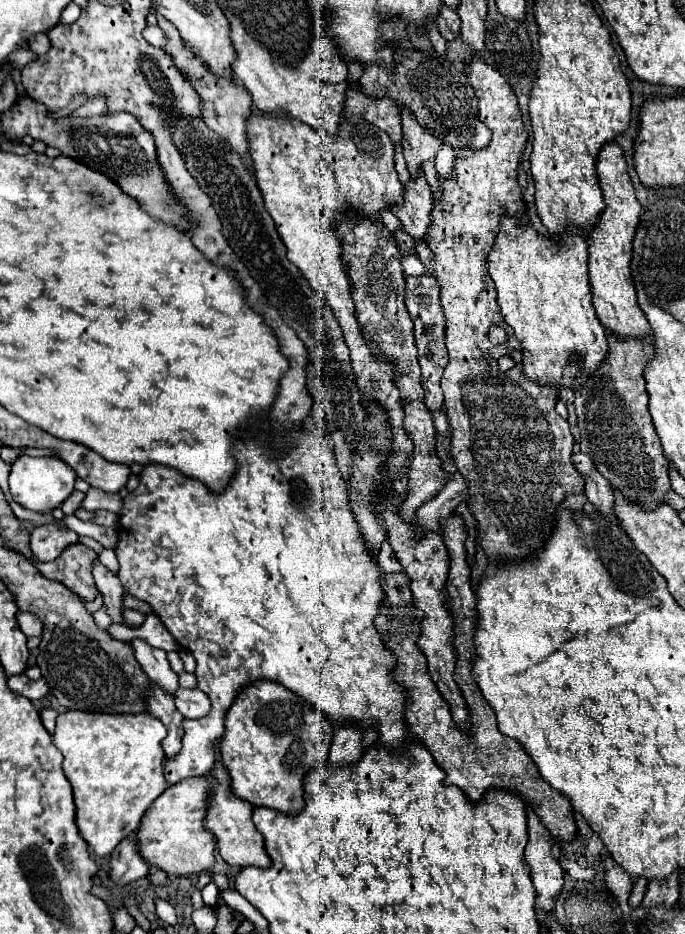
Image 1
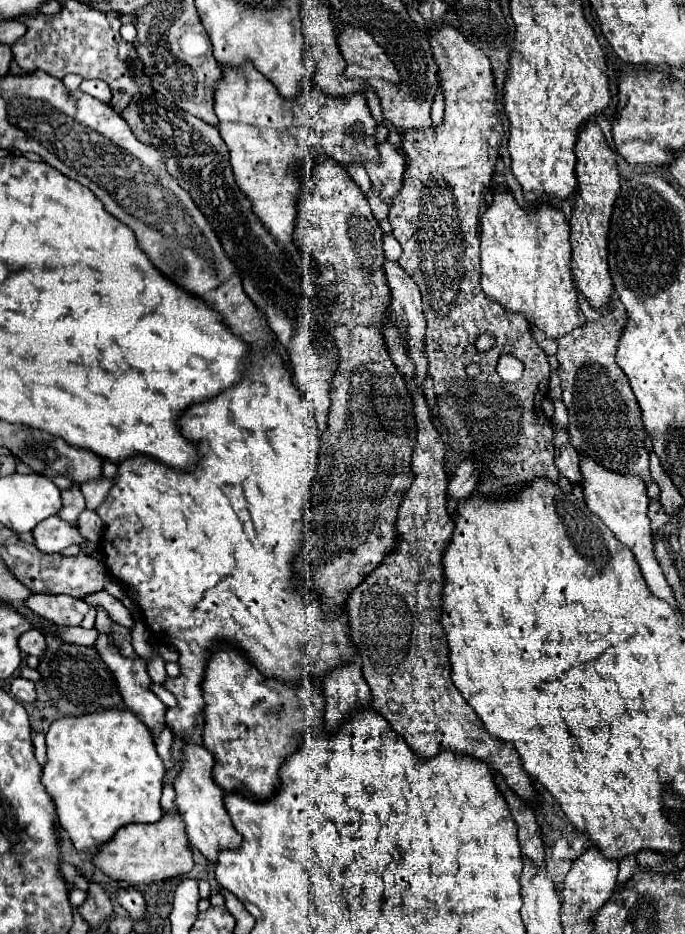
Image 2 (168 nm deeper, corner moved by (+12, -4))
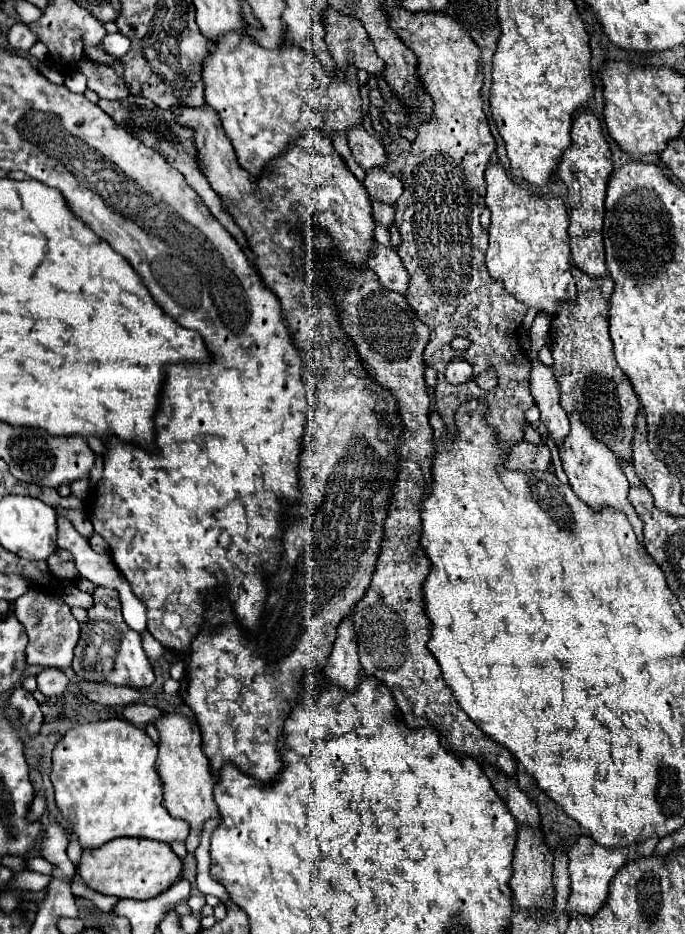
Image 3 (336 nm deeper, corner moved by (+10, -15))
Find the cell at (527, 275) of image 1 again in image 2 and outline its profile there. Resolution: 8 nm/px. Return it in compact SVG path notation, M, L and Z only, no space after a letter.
M495 184L493 204L481 216L481 288L483 292L499 302L507 312L521 314L531 326L539 328L547 338L561 338L575 328L583 328L585 316L579 310L577 292L571 280L571 242L569 242L569 224L565 222L563 212L539 206L531 212L525 212L515 198L509 194L505 184Z

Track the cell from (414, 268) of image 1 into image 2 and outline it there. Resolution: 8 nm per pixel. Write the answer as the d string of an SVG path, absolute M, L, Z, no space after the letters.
M383 236L383 250L385 250L385 258L391 262L399 262L403 252L401 244L393 236Z

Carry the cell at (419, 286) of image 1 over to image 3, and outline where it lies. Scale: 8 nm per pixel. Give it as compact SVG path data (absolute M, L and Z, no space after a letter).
M375 241L373 249L367 257L367 265L377 273L383 287L387 287L391 291L399 291L401 295L405 295L405 291L407 291L407 271L403 269L403 263L401 263L395 249L383 247L381 243Z

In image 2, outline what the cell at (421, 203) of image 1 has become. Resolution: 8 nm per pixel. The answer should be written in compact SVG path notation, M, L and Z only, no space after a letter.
M391 142L377 144L377 148L381 152L381 164L365 164L365 170L373 182L373 190L377 190L379 198L391 206L395 196L401 192L405 158L395 150Z

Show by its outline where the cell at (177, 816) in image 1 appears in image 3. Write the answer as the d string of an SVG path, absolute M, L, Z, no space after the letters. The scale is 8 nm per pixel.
M115 839L115 843L105 843L97 849L83 849L77 873L83 879L83 883L103 895L115 895L121 899L151 899L159 893L167 891L173 883L179 881L179 875L183 871L183 861L171 851L167 843L151 843L149 839Z

